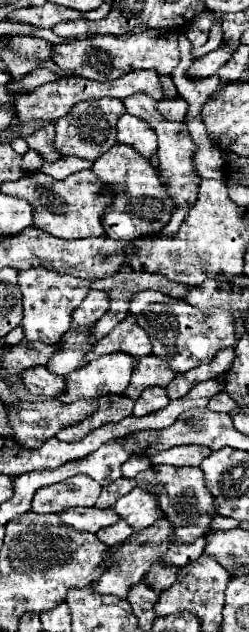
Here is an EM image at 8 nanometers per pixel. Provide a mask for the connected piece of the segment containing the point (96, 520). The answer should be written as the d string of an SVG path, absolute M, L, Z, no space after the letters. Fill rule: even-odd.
M74 507L68 509L66 513L60 513L58 517L66 525L88 533L98 533L100 529L106 529L120 521L120 517L112 509L96 509L96 507Z

